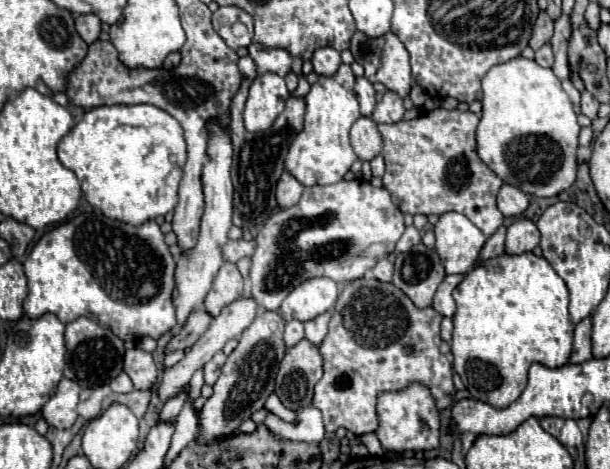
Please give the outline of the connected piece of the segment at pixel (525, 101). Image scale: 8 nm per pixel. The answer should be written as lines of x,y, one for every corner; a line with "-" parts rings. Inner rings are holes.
514,57
502,65
494,65
482,79
482,117
476,131
476,151
504,183
522,189
534,197
554,197
566,191
576,181
576,149
580,125
572,109
570,97
564,93
560,79
552,69
540,67
532,59

